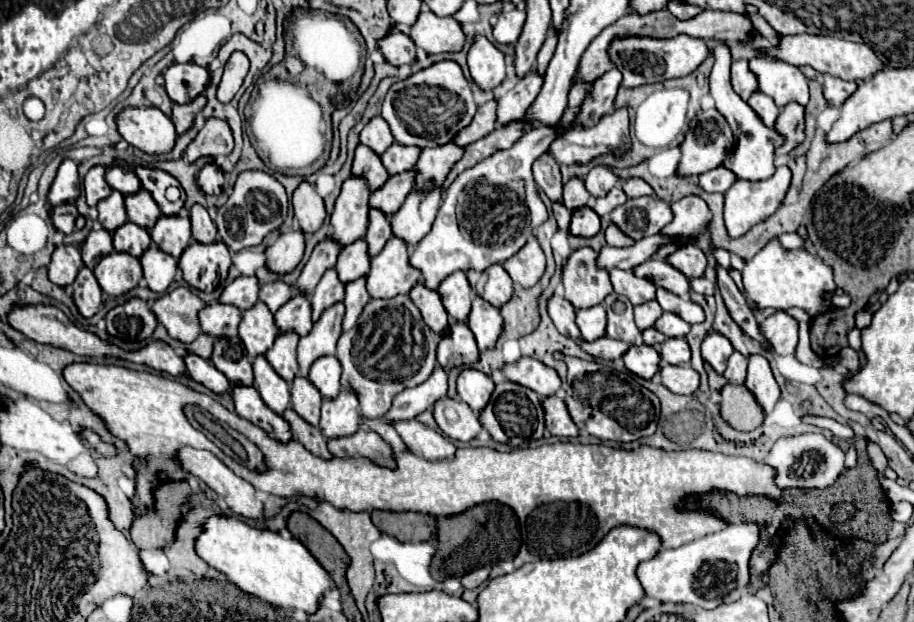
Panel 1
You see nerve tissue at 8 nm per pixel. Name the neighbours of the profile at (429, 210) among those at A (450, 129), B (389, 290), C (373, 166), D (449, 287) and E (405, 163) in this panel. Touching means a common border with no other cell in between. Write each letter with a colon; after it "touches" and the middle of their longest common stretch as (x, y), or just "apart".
A: apart
B: touches (403, 240)
C: apart
D: apart
E: apart

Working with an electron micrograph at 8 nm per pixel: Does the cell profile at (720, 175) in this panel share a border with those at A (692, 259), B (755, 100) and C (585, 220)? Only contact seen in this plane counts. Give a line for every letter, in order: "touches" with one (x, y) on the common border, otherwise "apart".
A: apart
B: apart
C: apart

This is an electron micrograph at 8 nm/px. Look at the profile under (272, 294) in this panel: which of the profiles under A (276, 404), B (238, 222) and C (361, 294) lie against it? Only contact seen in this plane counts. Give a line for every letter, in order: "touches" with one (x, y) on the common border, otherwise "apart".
A: apart
B: apart
C: apart

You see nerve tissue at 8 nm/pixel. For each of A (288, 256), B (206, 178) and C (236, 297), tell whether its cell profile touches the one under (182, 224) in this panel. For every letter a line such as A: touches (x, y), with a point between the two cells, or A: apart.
A: apart
B: apart
C: apart

